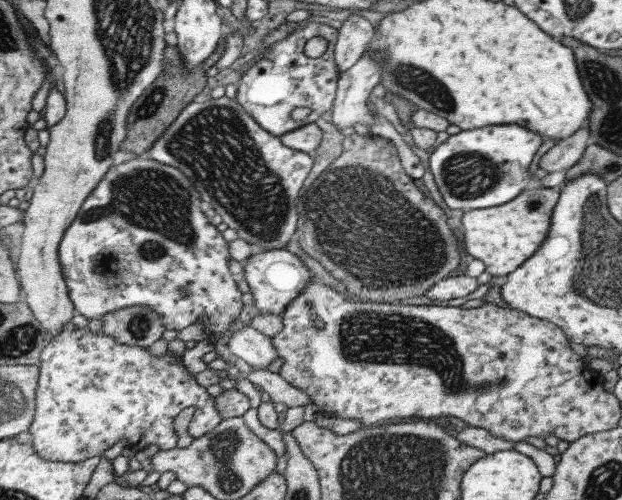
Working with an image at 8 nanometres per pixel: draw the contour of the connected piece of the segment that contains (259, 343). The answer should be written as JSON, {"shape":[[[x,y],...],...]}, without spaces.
{"shape":[[[249,325],[235,330],[227,341],[227,346],[231,354],[241,358],[252,369],[261,370],[269,366],[276,357],[270,337],[257,332]]]}

